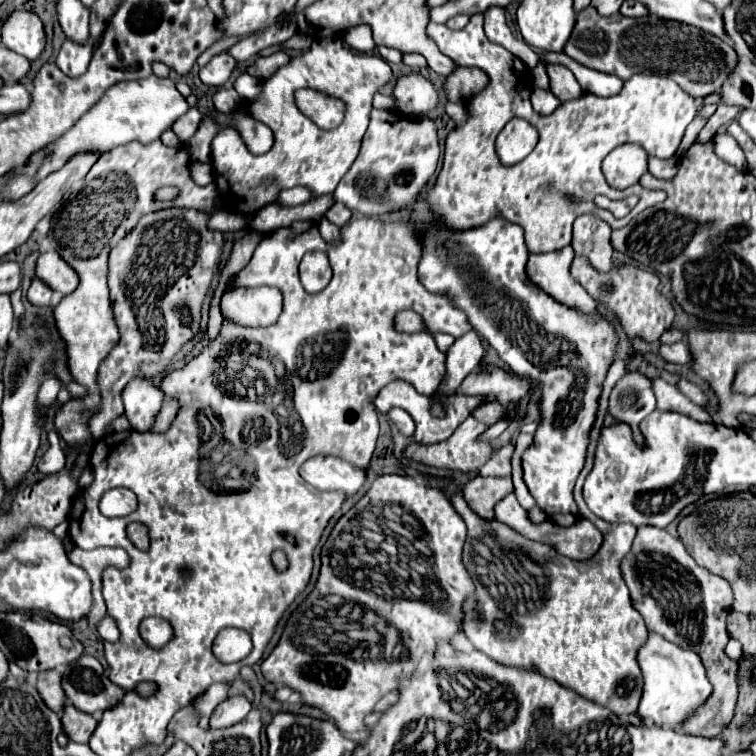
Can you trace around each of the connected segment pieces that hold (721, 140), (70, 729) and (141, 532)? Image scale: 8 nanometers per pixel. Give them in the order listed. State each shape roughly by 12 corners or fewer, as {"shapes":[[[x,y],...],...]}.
{"shapes":[[[716,134],[716,154],[746,170],[746,156],[730,134]],[[66,704],[62,726],[70,740],[88,744],[98,720]],[[128,524],[130,542],[140,550],[150,548],[146,524]]]}

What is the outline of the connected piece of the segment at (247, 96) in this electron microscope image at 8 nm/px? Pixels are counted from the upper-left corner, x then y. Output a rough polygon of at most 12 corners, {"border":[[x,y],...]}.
{"border":[[242,72],[234,82],[244,102],[256,100],[262,82]]}

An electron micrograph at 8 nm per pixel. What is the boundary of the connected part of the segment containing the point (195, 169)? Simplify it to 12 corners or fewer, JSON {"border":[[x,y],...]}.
{"border":[[192,164],[190,170],[198,186],[214,182],[212,164]]}

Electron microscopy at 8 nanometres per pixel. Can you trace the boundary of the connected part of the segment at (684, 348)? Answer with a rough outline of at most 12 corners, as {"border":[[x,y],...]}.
{"border":[[688,342],[662,344],[660,356],[674,364],[692,364]]}

